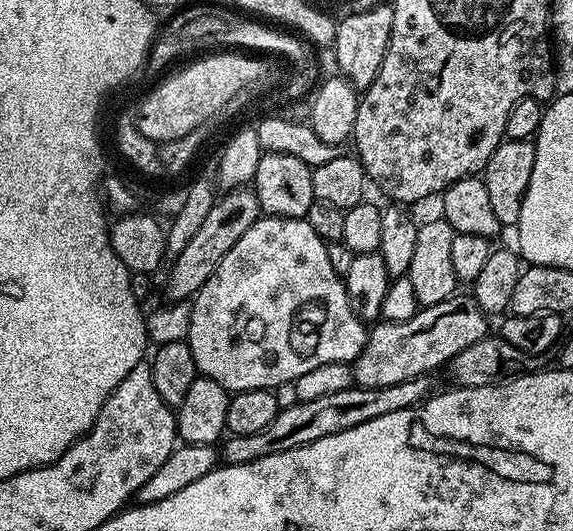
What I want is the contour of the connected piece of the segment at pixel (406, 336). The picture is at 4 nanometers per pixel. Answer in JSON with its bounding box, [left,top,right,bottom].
[350,293,490,389]

